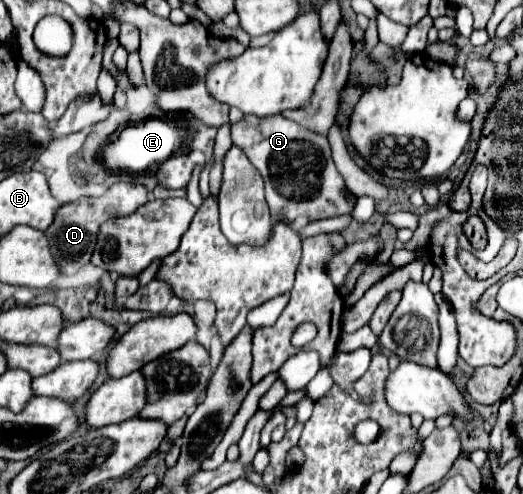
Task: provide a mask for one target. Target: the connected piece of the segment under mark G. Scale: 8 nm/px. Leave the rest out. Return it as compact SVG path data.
M245 114L241 122L231 124L231 140L263 176L265 196L275 218L283 218L285 222L293 222L299 216L319 220L353 210L355 202L347 198L349 190L333 164L331 146L323 136L297 126L281 114L263 118Z

